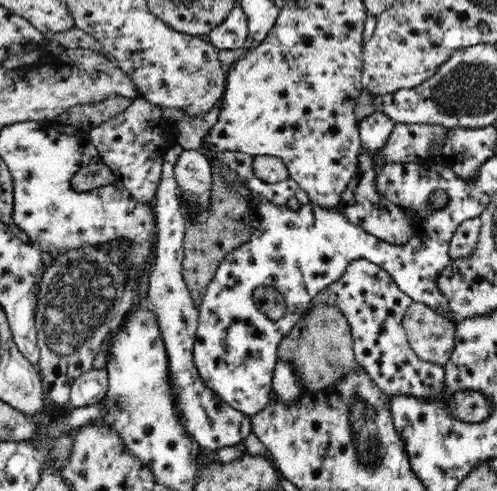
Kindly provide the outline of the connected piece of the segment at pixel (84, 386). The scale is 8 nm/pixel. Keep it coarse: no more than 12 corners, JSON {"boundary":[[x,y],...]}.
{"boundary":[[105,369],[82,372],[69,402],[85,407],[106,397]]}

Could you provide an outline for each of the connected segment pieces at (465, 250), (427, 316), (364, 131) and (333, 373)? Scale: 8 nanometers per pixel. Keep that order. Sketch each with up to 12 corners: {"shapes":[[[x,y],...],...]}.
{"shapes":[[[481,218],[456,227],[448,247],[451,262],[474,254]],[[416,301],[403,329],[420,360],[451,358],[456,324]],[[382,111],[359,122],[362,148],[380,150],[396,122]],[[311,306],[284,336],[304,388],[320,391],[359,364],[341,310]]]}

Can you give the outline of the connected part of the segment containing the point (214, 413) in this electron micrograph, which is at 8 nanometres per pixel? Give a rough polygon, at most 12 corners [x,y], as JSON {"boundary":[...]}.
{"boundary":[[163,155],[148,304],[168,357],[175,413],[200,447],[242,443],[251,419],[204,386],[199,308],[182,274],[188,226]]}

